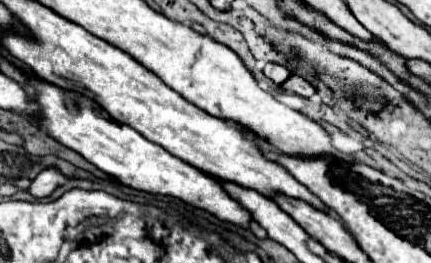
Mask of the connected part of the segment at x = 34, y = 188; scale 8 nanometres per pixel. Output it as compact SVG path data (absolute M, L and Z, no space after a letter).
M45 168L45 170L33 180L33 184L29 186L29 194L31 194L33 198L37 198L37 200L47 198L47 196L53 194L53 190L55 190L61 182L65 182L65 178L63 178L63 174L61 174L59 170L55 170L55 168Z

